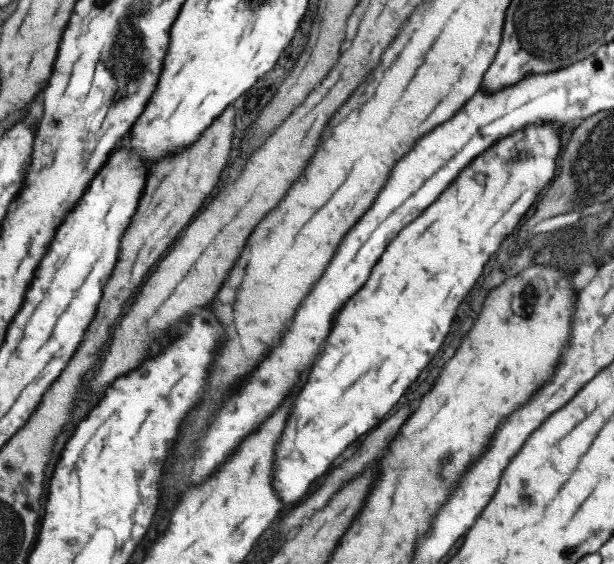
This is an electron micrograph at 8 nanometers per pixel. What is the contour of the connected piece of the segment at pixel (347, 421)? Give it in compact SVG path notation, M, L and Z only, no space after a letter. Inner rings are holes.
M536 123L494 142L484 154L476 156L476 160L486 162L468 162L452 184L385 246L364 284L350 296L334 318L326 346L316 355L312 378L308 372L308 380L296 396L296 408L292 408L292 414L284 425L284 434L280 434L275 444L272 482L284 506L294 506L306 494L310 484L328 470L332 458L344 452L346 444L376 426L438 352L450 330L456 306L482 274L488 258L518 226L524 212L554 176L560 134L562 132L552 123Z

